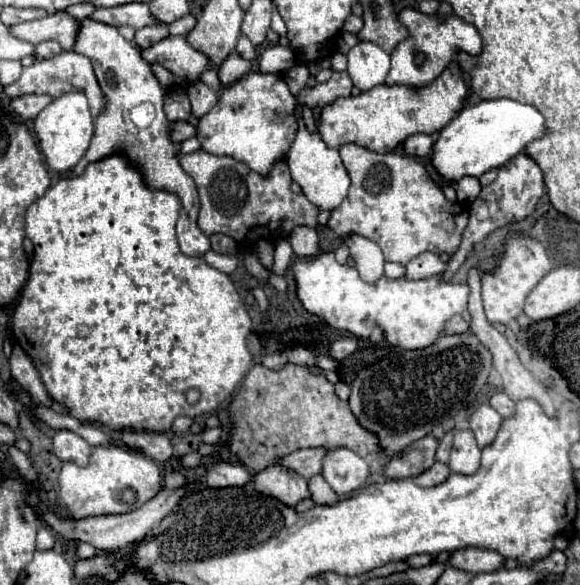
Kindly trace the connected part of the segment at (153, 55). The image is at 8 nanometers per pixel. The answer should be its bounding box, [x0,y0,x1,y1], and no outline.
[139,36,211,84]

